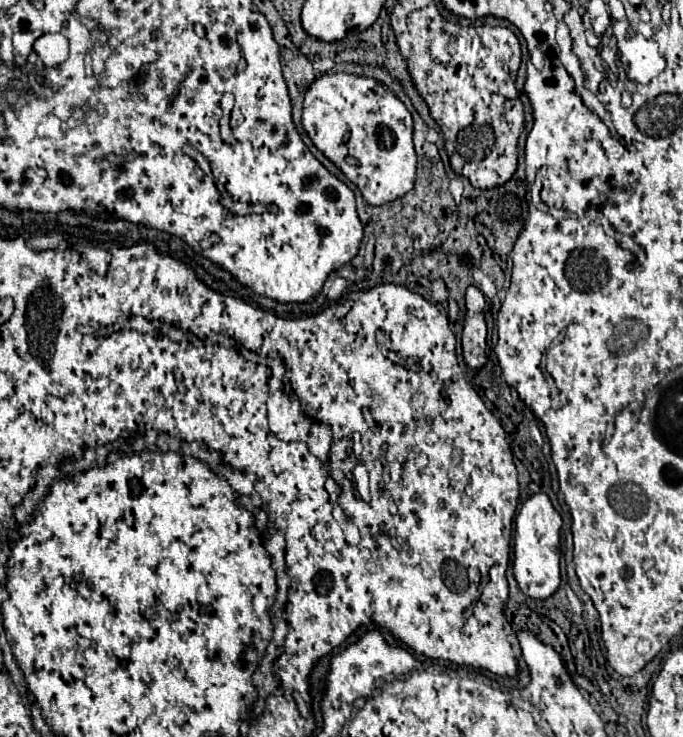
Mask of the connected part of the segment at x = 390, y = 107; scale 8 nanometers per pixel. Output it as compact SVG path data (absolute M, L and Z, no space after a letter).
M347 72L323 74L317 78L303 98L303 128L311 142L359 188L365 202L381 206L405 196L415 184L417 156L413 150L413 118L405 104L381 82L367 76Z

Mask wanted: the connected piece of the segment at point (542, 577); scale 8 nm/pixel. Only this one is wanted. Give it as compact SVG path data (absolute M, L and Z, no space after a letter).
M539 492L523 502L515 518L515 538L513 538L513 574L523 594L531 598L549 598L561 582L559 576L559 530L561 516L555 512L547 494Z

